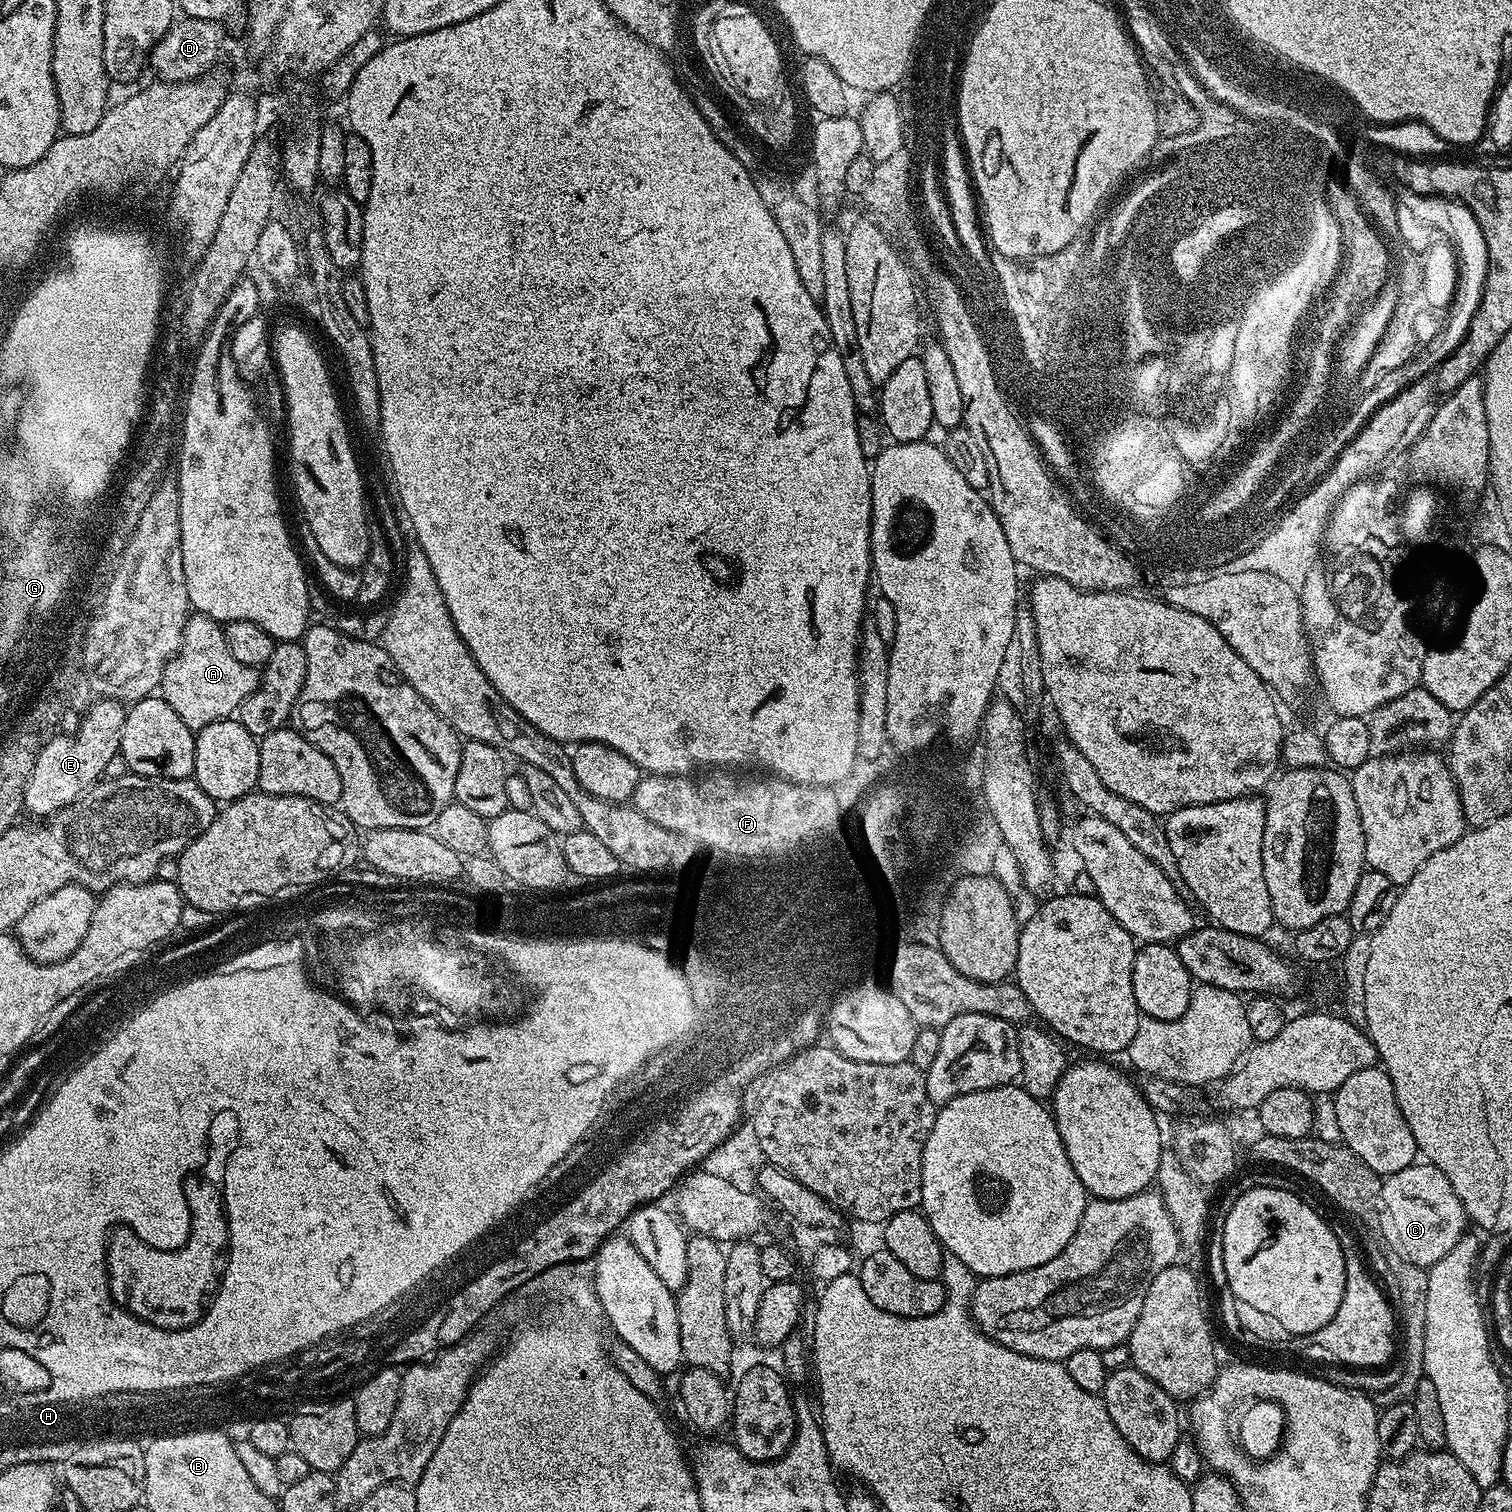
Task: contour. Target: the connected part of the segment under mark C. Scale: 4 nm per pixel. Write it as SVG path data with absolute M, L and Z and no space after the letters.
M1417 1162L1407 1167L1406 1170L1385 1177L1381 1183L1380 1203L1381 1239L1391 1245L1392 1251L1401 1258L1413 1262L1422 1269L1432 1267L1439 1258L1444 1258L1454 1248L1454 1243L1465 1235L1464 1226L1467 1226L1468 1219L1461 1200L1454 1192L1449 1179L1433 1164Z

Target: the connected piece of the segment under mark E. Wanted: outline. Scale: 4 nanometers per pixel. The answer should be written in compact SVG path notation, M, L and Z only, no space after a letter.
M98 700L83 713L83 719L73 736L61 734L53 737L52 748L47 748L45 755L40 756L28 791L28 804L37 810L40 818L53 816L67 804L75 804L107 773L104 771L107 770L108 763L114 758L117 759L120 751L125 711L125 705L121 701Z

